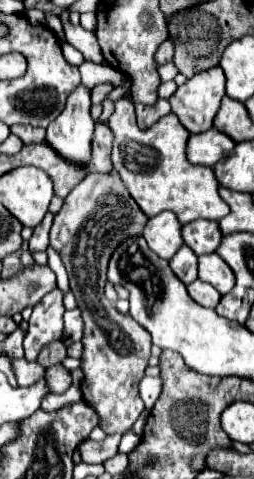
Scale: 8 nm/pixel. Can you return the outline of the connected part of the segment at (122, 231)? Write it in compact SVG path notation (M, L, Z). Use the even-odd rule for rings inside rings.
M115 170L107 172L105 176L101 176L101 172L89 172L65 198L63 208L55 214L53 226L49 232L51 246L59 252L61 260L67 268L67 274L69 274L71 290L77 298L79 308L83 310L85 334L81 340L83 342L83 356L81 356L83 366L81 368L85 372L85 378L81 382L81 390L83 390L85 402L89 402L97 410L97 414L101 416L99 426L103 428L105 434L127 432L135 424L137 416L143 412L143 400L139 396L139 382L145 376L145 368L147 368L147 362L151 356L151 336L149 336L149 332L145 332L145 328L141 328L133 320L133 316L117 312L117 308L105 298L103 286L107 282L109 256L113 254L117 244L121 244L121 240L127 240L129 236L141 236L147 220L149 218L141 212L137 202L129 196L129 190L125 190L125 184L123 184L121 176L115 174Z

